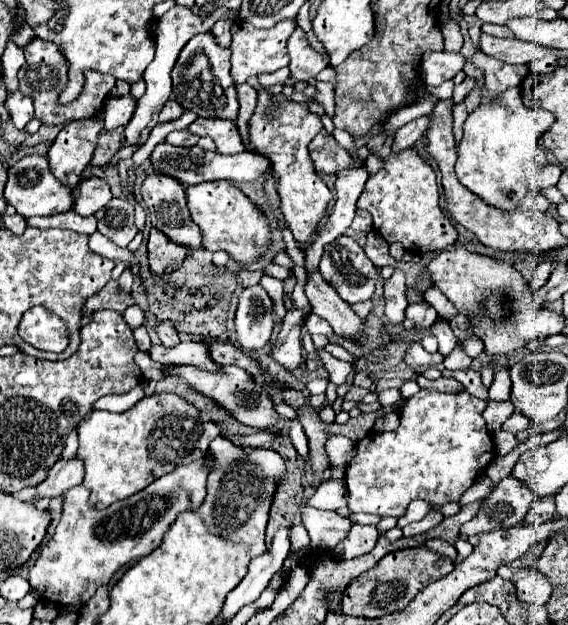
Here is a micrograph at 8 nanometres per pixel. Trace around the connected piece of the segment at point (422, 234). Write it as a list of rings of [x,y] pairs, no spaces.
[[[383,126],[369,138],[369,152],[383,158],[385,164],[369,176],[365,190],[357,200],[357,208],[363,208],[373,216],[375,230],[389,244],[401,242],[407,252],[445,250],[457,240],[457,230],[439,206],[439,190],[433,168],[413,148],[405,148],[397,154],[391,150],[391,144],[393,136],[389,136]]]

